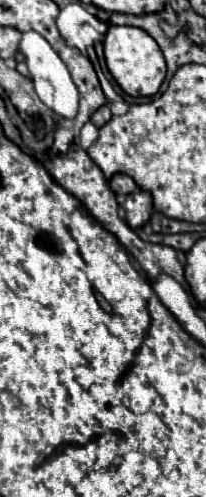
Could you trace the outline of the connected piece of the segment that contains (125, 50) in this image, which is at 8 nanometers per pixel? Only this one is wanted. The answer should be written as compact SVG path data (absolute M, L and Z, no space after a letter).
M110 26L104 40L106 66L118 86L130 96L154 96L166 76L166 62L160 46L142 28L136 26Z

